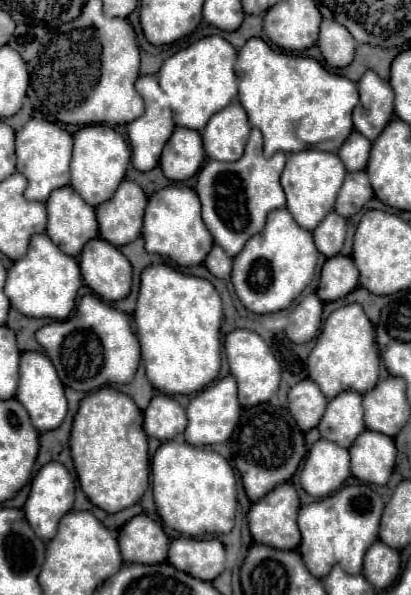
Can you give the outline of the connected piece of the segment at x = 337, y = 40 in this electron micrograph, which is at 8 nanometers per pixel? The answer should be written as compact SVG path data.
M322 19L318 47L330 67L346 67L354 57L356 41L346 31L346 27L336 23L334 19Z

